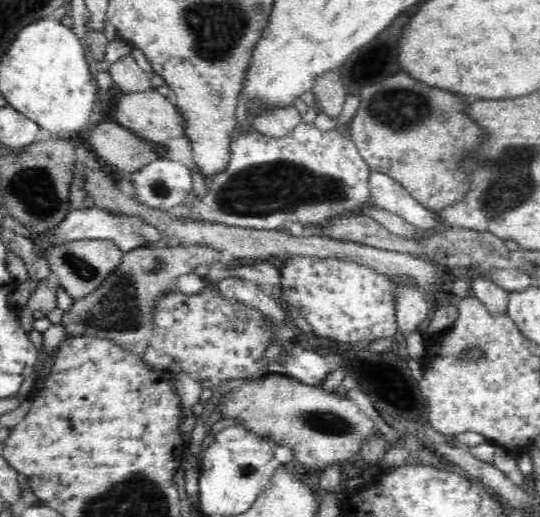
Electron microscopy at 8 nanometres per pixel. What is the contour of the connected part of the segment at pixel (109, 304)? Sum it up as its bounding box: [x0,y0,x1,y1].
[55,245,223,354]

